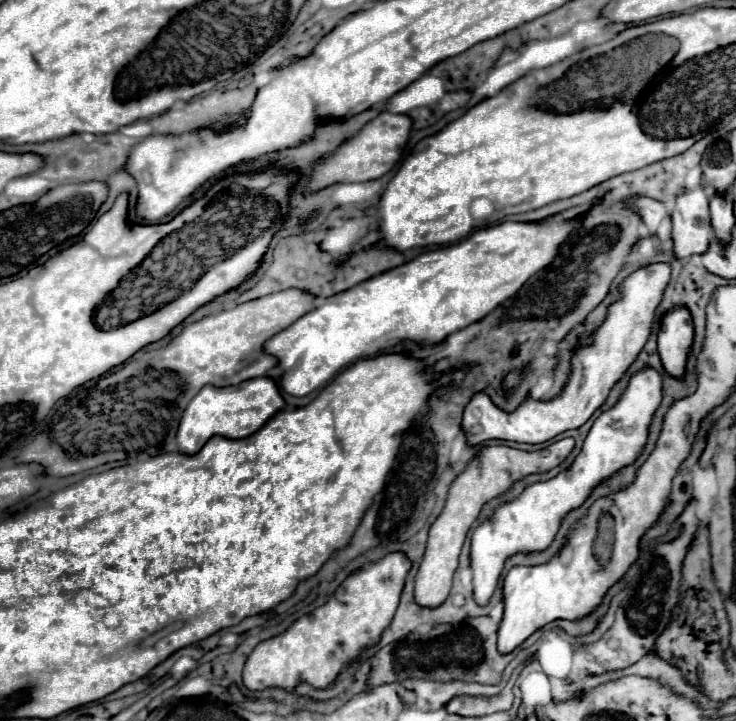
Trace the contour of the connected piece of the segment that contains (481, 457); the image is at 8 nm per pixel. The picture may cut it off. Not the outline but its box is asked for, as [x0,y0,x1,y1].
[416,438,574,608]

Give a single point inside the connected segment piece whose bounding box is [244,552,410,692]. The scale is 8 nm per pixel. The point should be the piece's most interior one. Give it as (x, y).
(317, 647)

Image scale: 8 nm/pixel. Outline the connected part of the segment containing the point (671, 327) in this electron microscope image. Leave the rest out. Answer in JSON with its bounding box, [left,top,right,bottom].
[658,308,694,378]

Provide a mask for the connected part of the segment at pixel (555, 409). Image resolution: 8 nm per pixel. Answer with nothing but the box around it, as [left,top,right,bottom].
[462,264,670,446]

